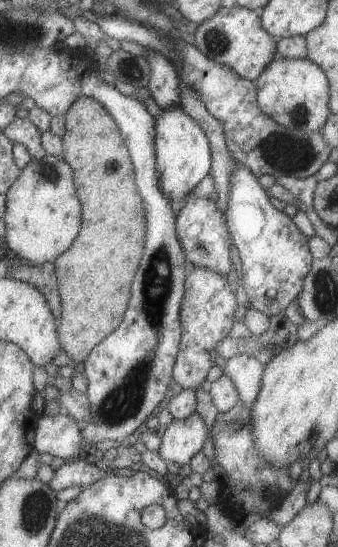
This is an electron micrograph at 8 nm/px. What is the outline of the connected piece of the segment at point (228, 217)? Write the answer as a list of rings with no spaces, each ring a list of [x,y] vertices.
[[[240,164],[232,173],[224,220],[232,245],[236,248],[239,259],[242,261],[243,277],[239,283],[246,293],[247,305],[264,313],[267,317],[281,312],[290,301],[295,301],[301,291],[303,278],[310,272],[313,258],[307,248],[308,237],[281,209],[275,209],[271,205],[268,193],[261,188],[257,178]]]

